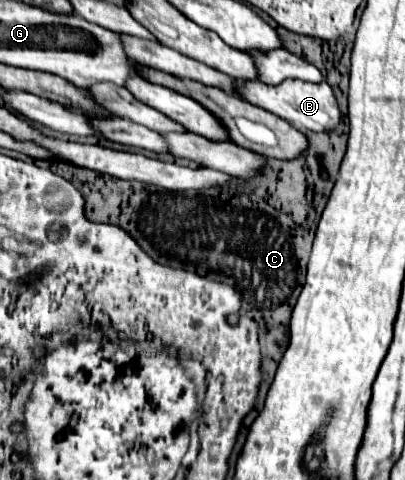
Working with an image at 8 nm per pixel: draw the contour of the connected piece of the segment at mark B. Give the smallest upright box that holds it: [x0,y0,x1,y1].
[235,79,341,133]

